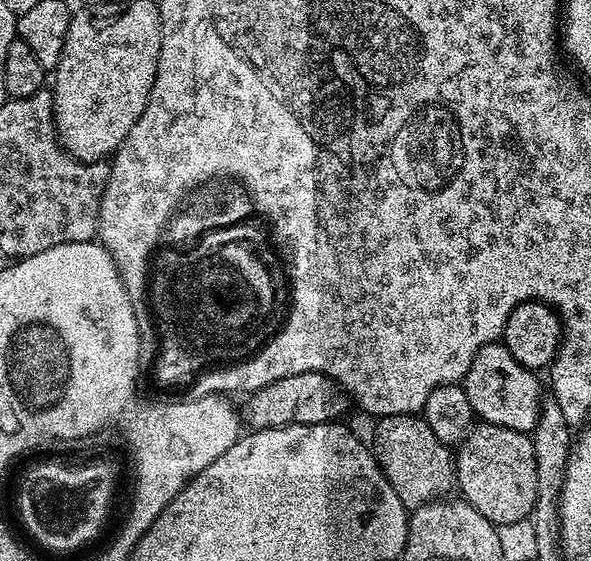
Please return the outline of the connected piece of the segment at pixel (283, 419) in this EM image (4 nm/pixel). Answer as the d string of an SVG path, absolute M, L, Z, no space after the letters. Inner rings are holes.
M321 372L306 374L290 374L286 378L278 378L278 382L270 382L270 386L262 386L262 390L251 393L242 408L242 420L253 432L261 432L267 428L285 428L301 424L330 424L341 419L340 415L350 405L350 397L336 381Z

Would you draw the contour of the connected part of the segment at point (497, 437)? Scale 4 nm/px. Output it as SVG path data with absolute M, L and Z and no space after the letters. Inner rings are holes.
M477 423L454 452L455 487L482 518L497 526L520 524L529 519L538 494L538 466L532 437L497 424Z

